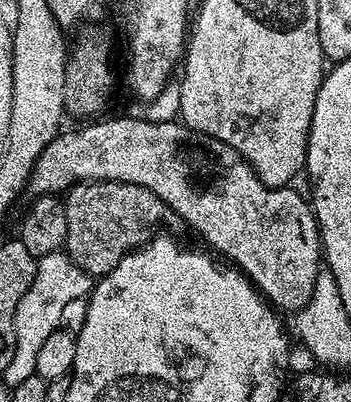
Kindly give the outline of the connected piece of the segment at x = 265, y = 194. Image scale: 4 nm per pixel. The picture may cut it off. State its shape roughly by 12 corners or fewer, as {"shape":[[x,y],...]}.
{"shape":[[101,120],[43,147],[34,198],[147,187],[270,305],[323,271],[317,218],[222,141],[204,185],[180,120]]}

